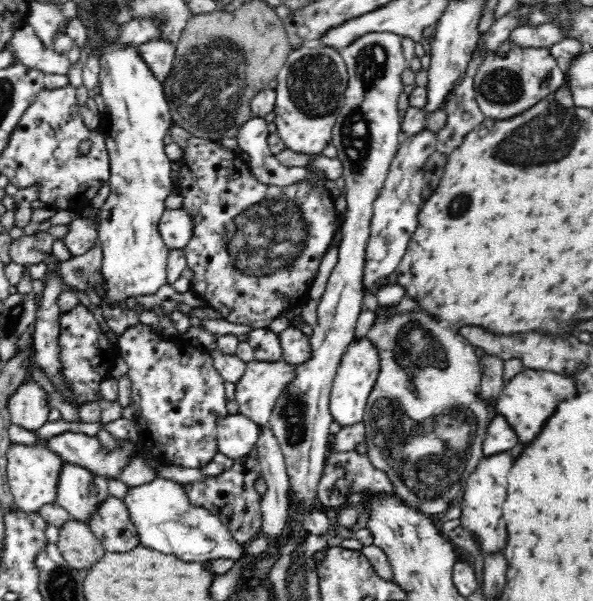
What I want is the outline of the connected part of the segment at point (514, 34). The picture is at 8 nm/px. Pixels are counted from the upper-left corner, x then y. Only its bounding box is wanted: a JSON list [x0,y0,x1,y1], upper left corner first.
[507,23,564,50]

